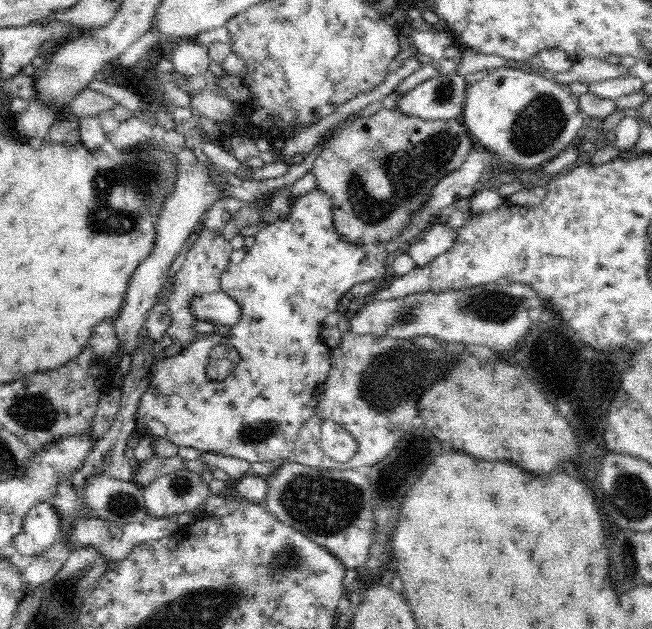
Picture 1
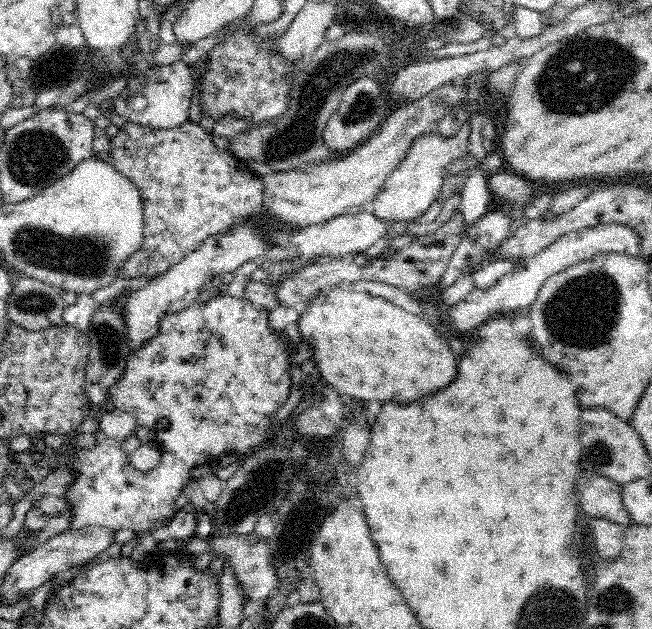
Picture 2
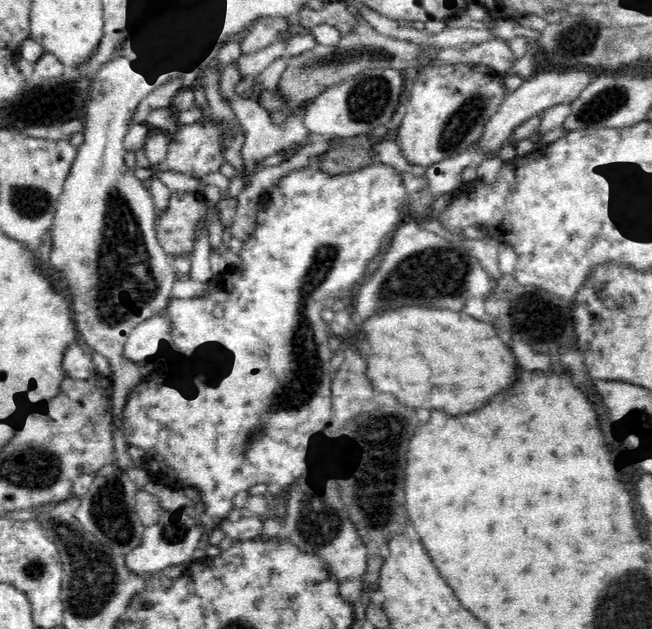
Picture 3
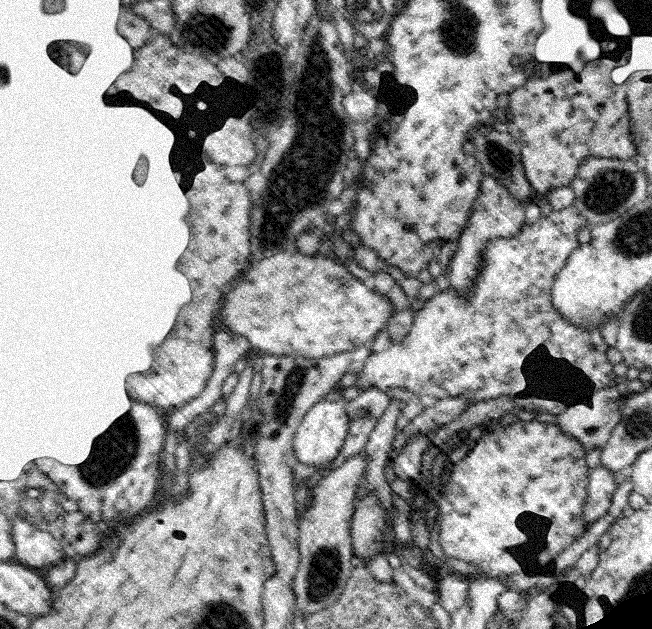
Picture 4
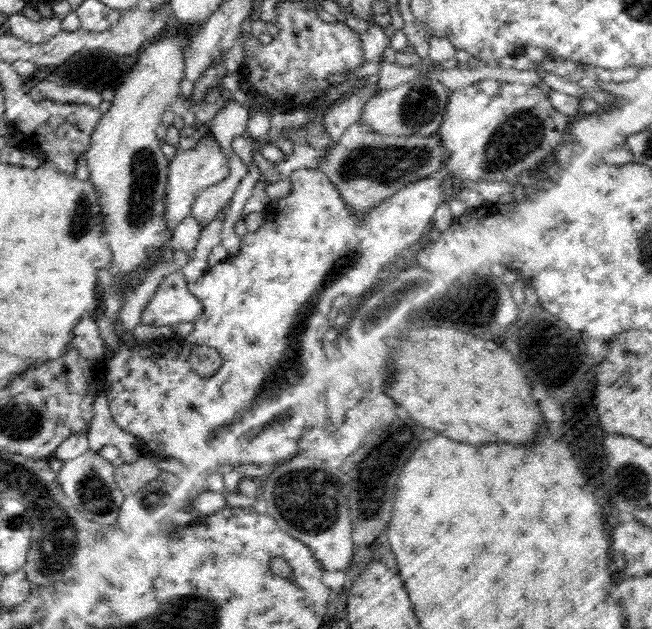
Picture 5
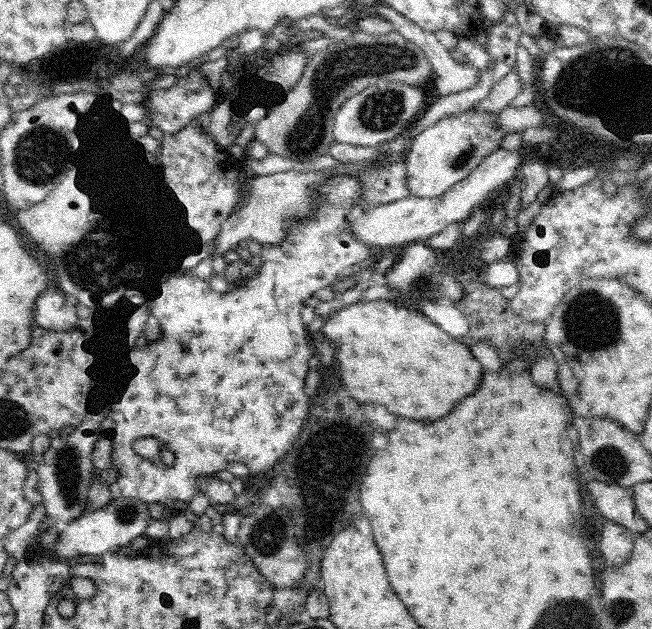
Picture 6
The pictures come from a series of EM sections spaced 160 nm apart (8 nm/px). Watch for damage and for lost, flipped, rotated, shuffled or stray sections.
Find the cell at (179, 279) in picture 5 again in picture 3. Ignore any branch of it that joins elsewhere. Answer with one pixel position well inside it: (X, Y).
(145, 342)

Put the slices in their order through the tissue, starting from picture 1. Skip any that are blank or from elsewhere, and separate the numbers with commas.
1, 5, 3, 6, 2, 4

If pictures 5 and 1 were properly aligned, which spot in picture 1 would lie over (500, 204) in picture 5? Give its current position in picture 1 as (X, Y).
(505, 199)

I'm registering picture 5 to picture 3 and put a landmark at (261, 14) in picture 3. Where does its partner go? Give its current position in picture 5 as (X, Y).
(306, 11)

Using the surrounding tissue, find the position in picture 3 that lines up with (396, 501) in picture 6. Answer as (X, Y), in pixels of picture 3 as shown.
(426, 487)

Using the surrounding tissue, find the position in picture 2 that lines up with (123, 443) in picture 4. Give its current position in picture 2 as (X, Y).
(565, 291)

